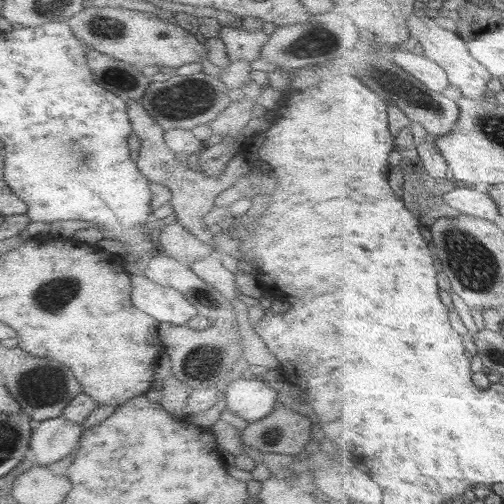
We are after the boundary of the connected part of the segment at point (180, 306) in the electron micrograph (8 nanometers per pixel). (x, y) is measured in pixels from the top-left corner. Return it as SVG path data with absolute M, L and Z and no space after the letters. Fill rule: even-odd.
M129 274L133 288L131 302L137 310L169 324L185 324L187 320L197 315L195 308L177 290L151 284L143 276Z

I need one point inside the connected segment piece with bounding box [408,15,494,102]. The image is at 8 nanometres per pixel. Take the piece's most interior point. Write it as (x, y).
(471, 77)

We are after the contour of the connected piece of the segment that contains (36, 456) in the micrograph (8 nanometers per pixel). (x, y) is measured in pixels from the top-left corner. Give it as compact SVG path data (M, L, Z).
M48 418L34 423L29 440L29 458L36 465L46 467L72 453L80 442L82 424L65 418Z

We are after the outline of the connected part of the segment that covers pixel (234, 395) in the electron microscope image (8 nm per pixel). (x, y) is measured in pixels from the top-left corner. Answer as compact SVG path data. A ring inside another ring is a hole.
M242 375L230 378L230 383L225 388L225 397L227 399L227 408L233 412L233 415L241 417L249 424L259 421L259 419L273 411L273 407L277 403L277 390L275 390L273 384L271 385L258 379L248 379L246 375Z

